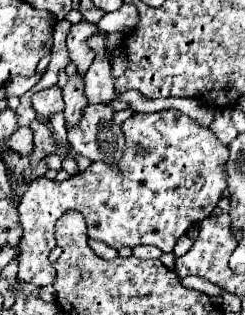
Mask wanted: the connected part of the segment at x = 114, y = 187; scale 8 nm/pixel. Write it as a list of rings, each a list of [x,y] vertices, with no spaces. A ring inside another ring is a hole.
[[[160,110],[152,114],[134,114],[126,122],[122,122],[122,132],[126,140],[126,150],[122,154],[122,160],[112,166],[106,162],[94,162],[88,170],[78,172],[76,176],[64,180],[64,182],[52,182],[48,178],[34,180],[26,194],[20,200],[20,222],[24,228],[24,236],[20,242],[20,258],[18,258],[18,280],[30,282],[34,286],[48,286],[55,280],[53,263],[49,260],[52,248],[56,248],[54,238],[54,226],[56,220],[66,210],[80,210],[88,236],[100,242],[106,242],[112,248],[120,246],[138,246],[138,244],[152,244],[158,246],[162,252],[172,252],[178,238],[186,234],[192,226],[196,226],[200,220],[204,220],[222,198],[224,188],[228,188],[226,162],[228,162],[228,146],[222,144],[206,126],[196,124],[192,118],[184,116],[178,110]],[[138,146],[146,152],[138,152]]]

